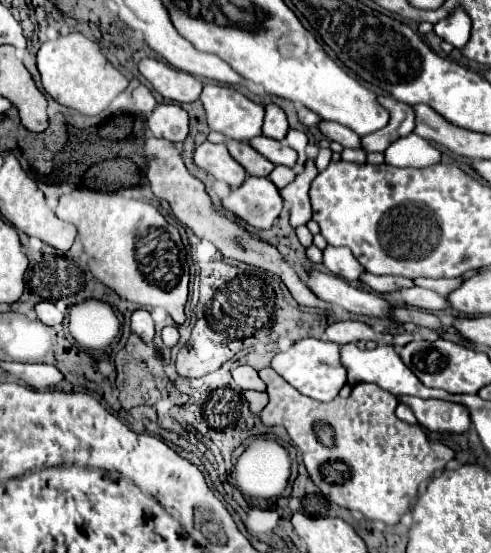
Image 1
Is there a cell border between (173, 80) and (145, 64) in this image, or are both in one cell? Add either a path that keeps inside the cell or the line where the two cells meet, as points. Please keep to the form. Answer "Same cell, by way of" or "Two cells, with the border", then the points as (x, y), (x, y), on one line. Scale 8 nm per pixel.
Same cell, by way of (161, 68)

